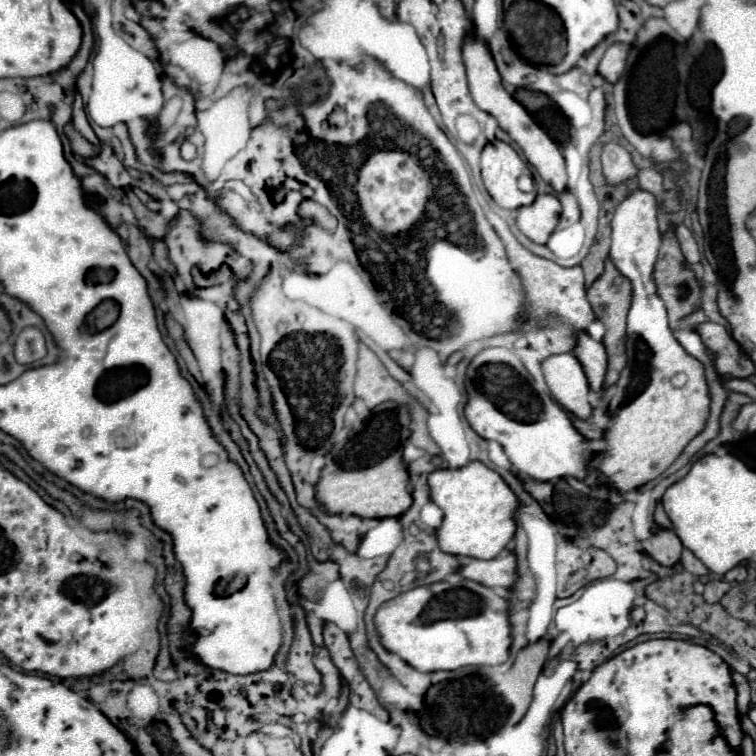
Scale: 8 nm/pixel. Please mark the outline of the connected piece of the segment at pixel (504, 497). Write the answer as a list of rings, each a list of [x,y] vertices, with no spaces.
[[[469,462],[457,470],[435,470],[427,478],[431,500],[443,510],[443,522],[435,530],[437,544],[453,556],[471,556],[489,560],[497,556],[515,534],[513,514],[519,506],[517,496],[497,472],[481,462]]]

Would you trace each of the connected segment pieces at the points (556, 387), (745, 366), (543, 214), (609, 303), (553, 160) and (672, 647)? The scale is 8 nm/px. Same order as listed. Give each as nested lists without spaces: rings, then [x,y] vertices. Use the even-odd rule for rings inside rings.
[[[573,352],[555,354],[545,358],[541,368],[553,398],[577,418],[589,418],[593,410],[589,404],[589,384],[581,364],[577,364],[577,356]]]
[[[703,322],[697,328],[707,350],[713,352],[713,366],[725,378],[749,378],[755,374],[753,362],[737,348],[737,342],[725,332],[721,324]]]
[[[541,194],[533,204],[517,210],[519,230],[537,244],[545,244],[559,224],[561,202],[553,194]]]
[[[611,260],[605,262],[605,274],[599,276],[593,286],[587,292],[587,300],[597,316],[597,320],[601,320],[607,328],[605,336],[603,336],[603,344],[607,350],[607,374],[605,374],[605,382],[603,388],[607,390],[609,386],[613,386],[617,382],[617,376],[621,372],[621,368],[625,368],[625,316],[629,310],[629,300],[631,300],[631,288],[629,288],[629,280],[625,280],[625,276],[621,276]]]
[[[467,36],[465,46],[463,46],[463,60],[465,60],[465,68],[467,68],[469,90],[471,90],[475,104],[481,110],[489,112],[491,116],[495,116],[499,126],[519,144],[527,162],[537,168],[541,178],[545,182],[549,182],[555,188],[555,192],[563,192],[567,188],[567,172],[565,172],[565,160],[563,160],[559,146],[533,122],[533,118],[527,114],[527,110],[517,100],[513,100],[507,94],[507,90],[501,86],[501,76],[497,72],[497,66],[493,62],[489,48],[485,44],[481,44],[481,40],[477,40],[475,36]]]
[[[671,638],[641,642],[597,666],[591,678],[581,688],[591,700],[601,700],[619,718],[627,718],[631,712],[639,718],[643,716],[647,722],[651,722],[653,732],[661,738],[661,742],[665,740],[669,724],[677,710],[693,704],[709,704],[715,712],[715,720],[721,732],[725,732],[727,742],[735,750],[739,750],[741,746],[743,730],[735,706],[731,668],[705,646]]]

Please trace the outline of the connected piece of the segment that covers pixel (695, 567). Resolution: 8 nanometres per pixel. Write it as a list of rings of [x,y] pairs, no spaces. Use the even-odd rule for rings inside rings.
[[[687,548],[683,550],[683,556],[681,556],[681,564],[685,570],[689,570],[691,574],[695,576],[707,576],[707,568],[697,560],[697,556],[693,556],[693,552],[689,552]]]

